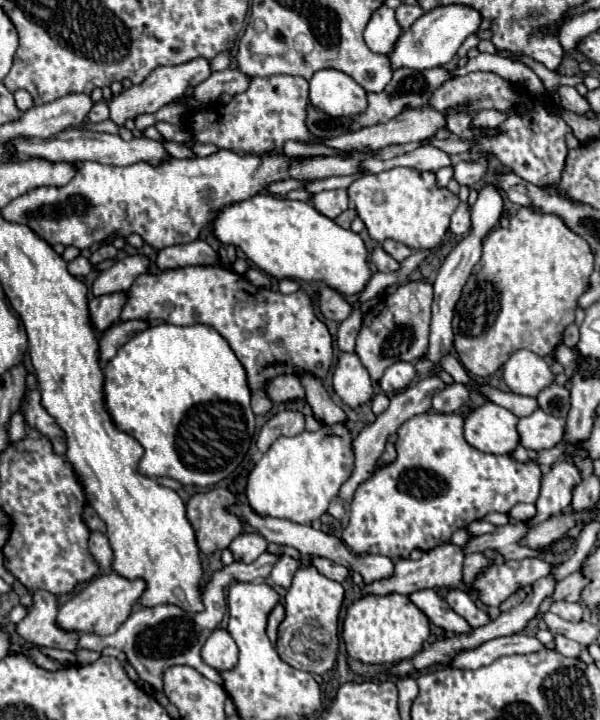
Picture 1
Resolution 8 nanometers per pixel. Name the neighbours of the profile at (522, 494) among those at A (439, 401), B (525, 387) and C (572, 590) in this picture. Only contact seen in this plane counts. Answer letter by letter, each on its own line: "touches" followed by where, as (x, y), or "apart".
A: touches (444, 412)
B: apart
C: apart

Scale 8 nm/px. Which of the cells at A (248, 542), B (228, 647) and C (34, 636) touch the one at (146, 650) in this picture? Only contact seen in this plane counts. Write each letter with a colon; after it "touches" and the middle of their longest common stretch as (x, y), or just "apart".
A: touches (250, 562)
B: touches (201, 649)
C: touches (76, 642)

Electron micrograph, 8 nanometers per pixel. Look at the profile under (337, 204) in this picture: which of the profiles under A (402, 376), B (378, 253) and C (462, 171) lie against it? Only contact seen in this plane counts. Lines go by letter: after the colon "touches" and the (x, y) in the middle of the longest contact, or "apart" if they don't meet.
A: apart
B: apart
C: apart

